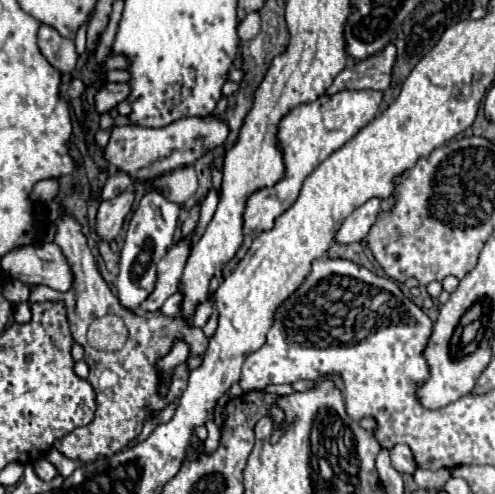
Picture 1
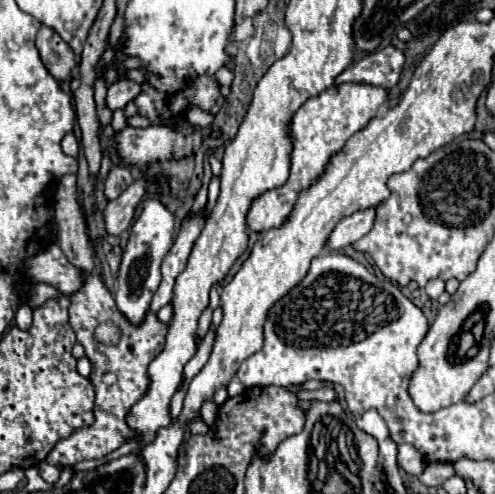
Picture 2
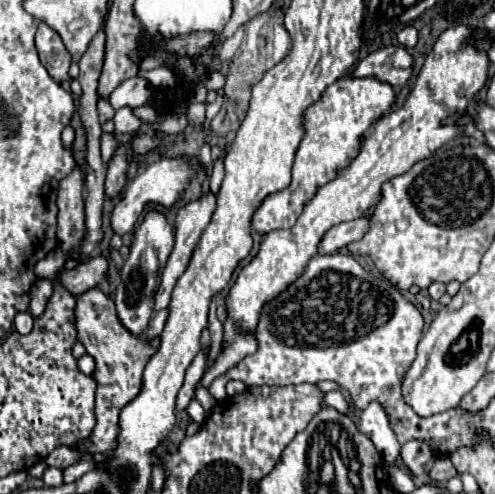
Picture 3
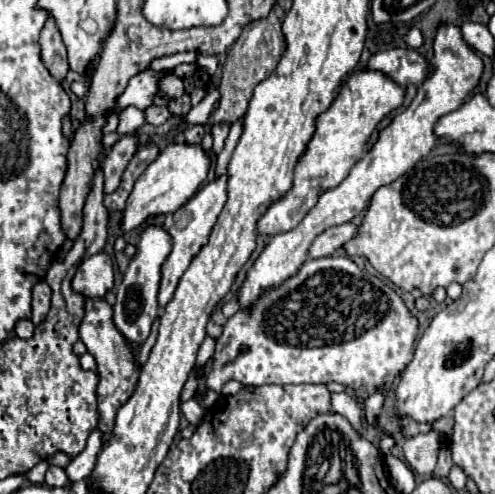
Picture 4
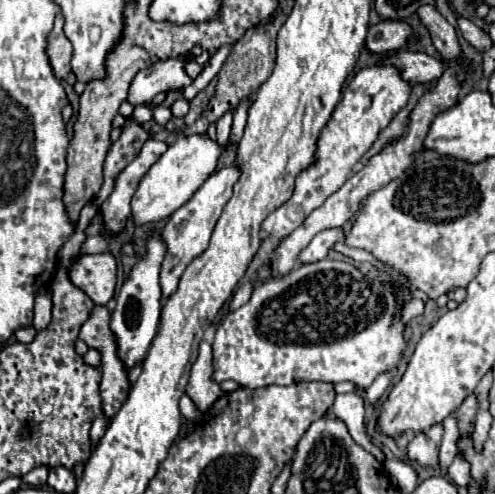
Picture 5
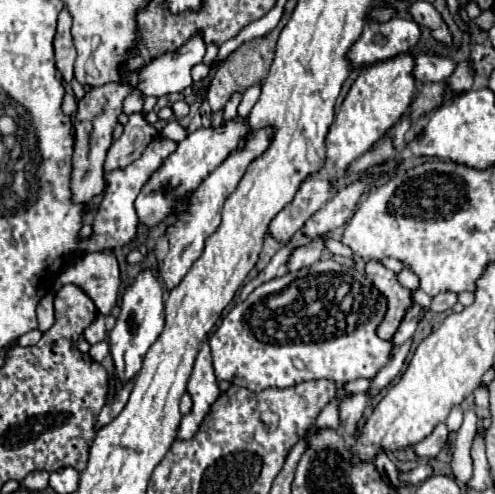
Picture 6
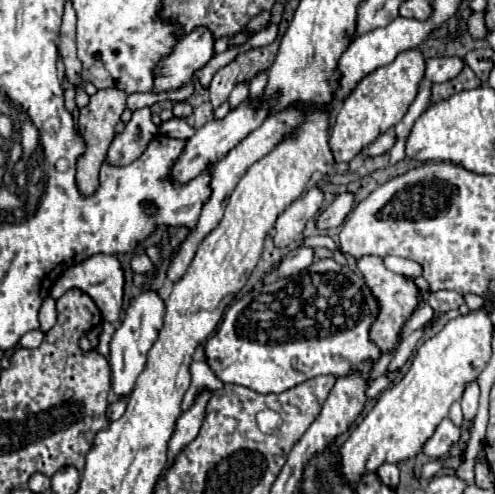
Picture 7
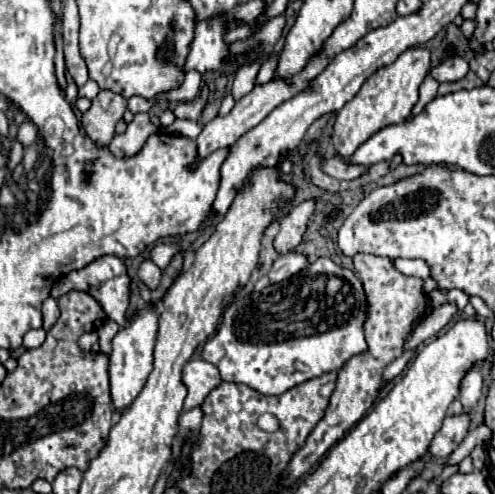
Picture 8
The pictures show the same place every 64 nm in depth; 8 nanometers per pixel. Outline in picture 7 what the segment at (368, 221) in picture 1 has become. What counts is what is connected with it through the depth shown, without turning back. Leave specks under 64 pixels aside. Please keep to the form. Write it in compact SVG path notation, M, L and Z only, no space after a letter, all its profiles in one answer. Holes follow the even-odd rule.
M302 246L302 248L298 248L298 250L292 250L292 252L288 252L288 254L282 256L280 264L274 268L274 274L276 274L278 278L294 276L294 274L306 270L306 268L312 264L312 258L314 258L312 248Z

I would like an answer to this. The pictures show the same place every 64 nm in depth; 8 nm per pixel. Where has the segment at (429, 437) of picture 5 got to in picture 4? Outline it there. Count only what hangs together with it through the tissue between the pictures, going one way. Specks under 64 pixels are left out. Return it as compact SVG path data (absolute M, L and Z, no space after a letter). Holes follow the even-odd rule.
M436 430L412 436L404 444L406 462L418 474L430 476L432 470L434 470L434 466L436 466L436 458L438 458L440 446L442 446L442 440L440 440L440 434Z

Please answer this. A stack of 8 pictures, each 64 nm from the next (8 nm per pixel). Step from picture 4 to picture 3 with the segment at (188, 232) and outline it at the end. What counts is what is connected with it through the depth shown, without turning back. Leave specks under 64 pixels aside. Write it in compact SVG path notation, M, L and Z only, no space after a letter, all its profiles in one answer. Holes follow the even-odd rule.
M212 192L202 194L198 200L188 202L184 208L180 208L180 210L178 210L178 214L176 214L176 224L174 224L176 244L174 244L174 250L172 250L172 254L170 254L168 262L166 262L164 272L162 272L160 288L158 288L156 296L154 296L154 310L156 310L156 312L158 312L158 310L162 310L162 308L166 308L166 306L170 304L172 288L174 288L176 280L184 274L184 270L186 270L186 266L188 266L188 262L190 262L190 256L192 256L194 248L196 248L196 246L198 246L198 242L200 242L202 232L206 230L206 226L208 226L208 224L210 224L210 220L212 220L214 210L216 210L216 194L212 194Z

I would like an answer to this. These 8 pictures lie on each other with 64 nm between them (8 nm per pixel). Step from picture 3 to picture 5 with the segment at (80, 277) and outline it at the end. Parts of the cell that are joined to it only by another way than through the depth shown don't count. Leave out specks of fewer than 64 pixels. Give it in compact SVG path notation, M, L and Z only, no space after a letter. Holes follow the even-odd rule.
M110 252L82 254L68 269L68 276L74 286L94 300L94 304L106 306L116 288L116 260Z

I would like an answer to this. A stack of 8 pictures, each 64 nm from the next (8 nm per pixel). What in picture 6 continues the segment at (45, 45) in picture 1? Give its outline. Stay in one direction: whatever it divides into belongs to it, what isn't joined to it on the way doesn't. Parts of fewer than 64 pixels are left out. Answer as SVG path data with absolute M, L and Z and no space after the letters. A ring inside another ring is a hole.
M64 8L58 16L58 30L56 30L56 38L54 38L54 54L56 54L56 68L60 70L60 74L66 82L72 82L74 62L76 62L76 48L74 48L70 28L72 28L72 16L68 16L68 10Z

